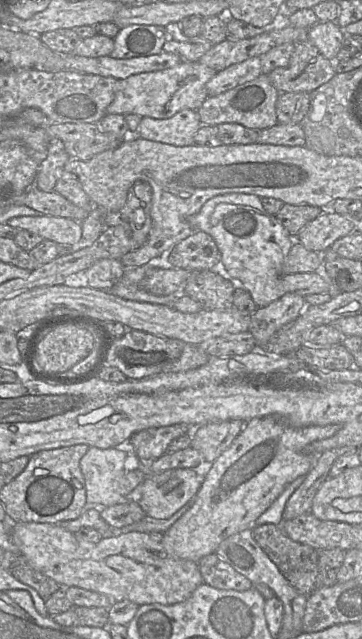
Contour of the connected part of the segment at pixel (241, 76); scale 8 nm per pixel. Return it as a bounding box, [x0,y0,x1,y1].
[206,56,262,96]

